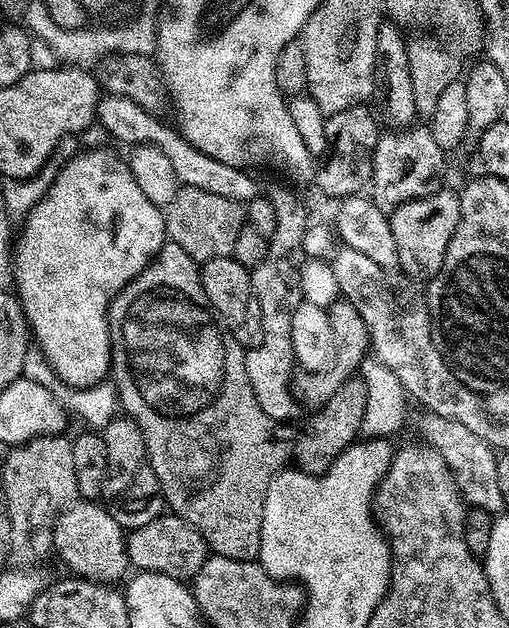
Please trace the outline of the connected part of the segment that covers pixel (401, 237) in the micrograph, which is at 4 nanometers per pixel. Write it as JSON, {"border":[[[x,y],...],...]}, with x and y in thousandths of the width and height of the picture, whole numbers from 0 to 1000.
{"border":[[[878,299],[798,325],[782,325],[782,331],[768,334],[762,355],[782,395],[784,428],[794,428],[809,443],[847,446],[868,427],[868,414],[876,414],[876,395],[884,389],[884,376],[892,376],[892,363],[900,363],[902,342],[904,311],[894,301]]]}

